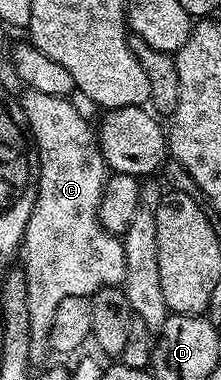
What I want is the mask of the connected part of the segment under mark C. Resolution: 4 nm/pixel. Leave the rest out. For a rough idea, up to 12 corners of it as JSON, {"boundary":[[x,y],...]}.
{"boundary":[[21,95],[39,157],[21,269],[31,358],[57,305],[118,287],[109,168],[70,98]]}

